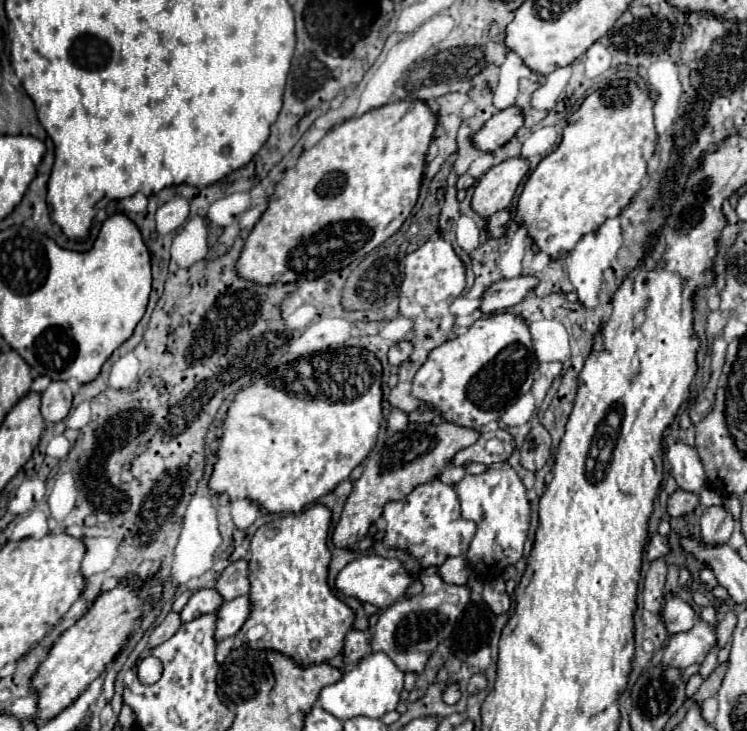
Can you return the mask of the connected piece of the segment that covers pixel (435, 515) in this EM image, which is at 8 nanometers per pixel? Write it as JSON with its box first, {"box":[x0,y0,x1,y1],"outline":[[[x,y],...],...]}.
{"box":[383,479,475,567],"outline":[[[439,479],[417,485],[401,501],[387,503],[383,511],[383,527],[385,527],[383,545],[399,547],[413,553],[423,567],[429,565],[439,567],[447,557],[463,555],[475,533],[473,521],[461,517],[461,507],[455,489],[451,485],[443,485]]]}

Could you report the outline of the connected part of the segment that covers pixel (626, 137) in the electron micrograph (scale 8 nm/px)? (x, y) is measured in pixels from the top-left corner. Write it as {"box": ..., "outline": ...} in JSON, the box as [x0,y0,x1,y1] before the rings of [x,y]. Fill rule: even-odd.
{"box":[515,79,657,259],"outline":[[[629,79],[611,81],[605,89],[593,91],[569,117],[563,129],[561,145],[549,153],[529,175],[517,203],[515,219],[523,221],[529,237],[553,259],[559,251],[571,251],[585,233],[599,229],[605,219],[617,217],[629,205],[633,195],[641,189],[641,183],[647,175],[647,163],[655,153],[655,145],[657,131],[653,123],[653,99],[649,93],[641,91]]]}

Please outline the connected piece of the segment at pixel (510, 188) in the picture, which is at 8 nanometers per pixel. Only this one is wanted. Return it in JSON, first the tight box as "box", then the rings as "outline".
{"box":[471,157,529,219],"outline":[[[523,157],[507,159],[491,167],[475,185],[471,207],[483,219],[511,205],[521,179],[529,173],[529,161]]]}

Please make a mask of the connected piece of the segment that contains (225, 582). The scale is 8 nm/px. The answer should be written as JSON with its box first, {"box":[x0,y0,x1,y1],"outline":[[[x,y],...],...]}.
{"box":[215,559,249,601],"outline":[[[245,559],[241,561],[235,561],[231,563],[223,575],[217,579],[217,585],[215,589],[223,595],[225,601],[231,601],[235,597],[241,597],[241,595],[249,595],[249,579],[247,579],[247,573],[249,573],[249,563]]]}

